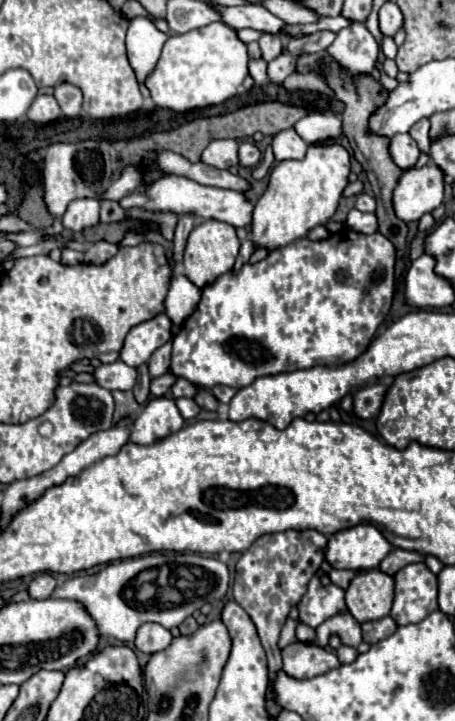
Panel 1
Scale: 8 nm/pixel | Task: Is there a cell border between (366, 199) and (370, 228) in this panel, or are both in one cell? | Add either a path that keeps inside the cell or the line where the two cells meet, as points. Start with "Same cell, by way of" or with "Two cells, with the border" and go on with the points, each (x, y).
Two cells, with the border (354, 209), (360, 210), (360, 212), (375, 213)

